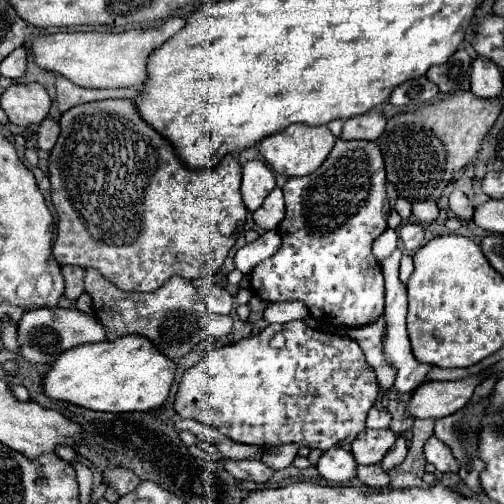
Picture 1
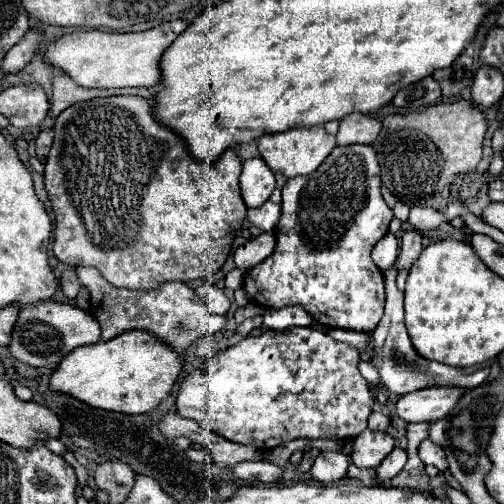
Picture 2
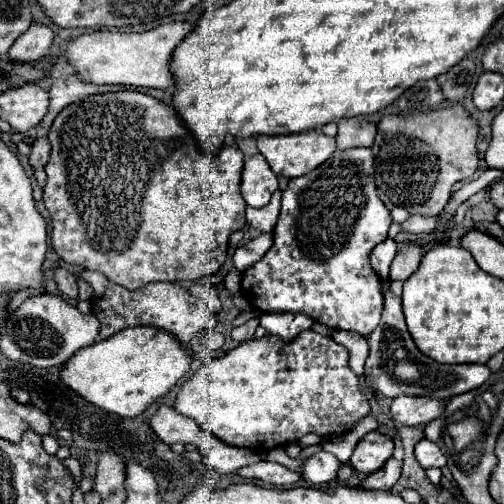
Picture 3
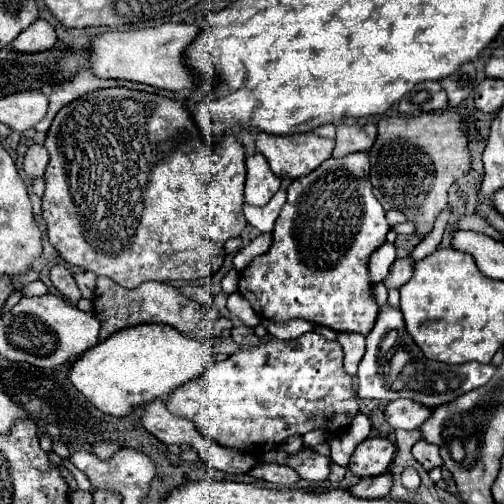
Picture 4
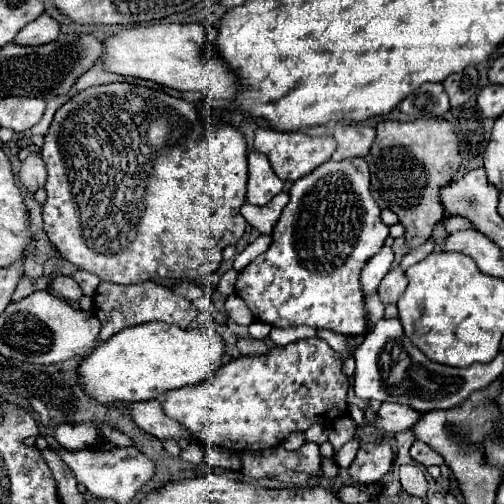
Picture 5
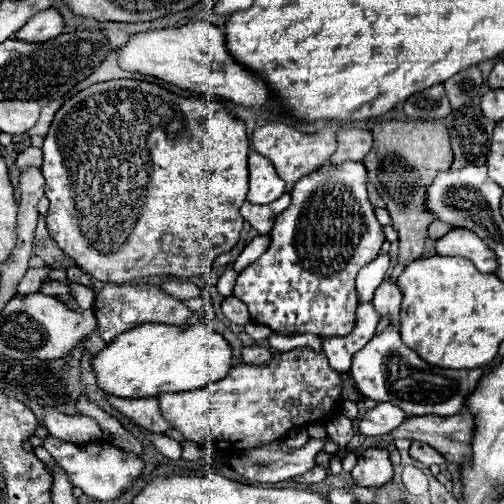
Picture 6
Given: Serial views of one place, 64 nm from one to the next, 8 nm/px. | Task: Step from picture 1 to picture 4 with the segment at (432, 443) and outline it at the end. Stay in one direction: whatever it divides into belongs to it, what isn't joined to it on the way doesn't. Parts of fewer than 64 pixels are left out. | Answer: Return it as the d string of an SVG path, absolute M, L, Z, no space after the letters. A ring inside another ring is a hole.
M418 440L418 442L414 444L414 448L412 448L412 454L414 454L414 458L416 458L426 470L430 470L430 468L434 468L434 466L442 466L438 448L432 446L432 444L428 444L426 440Z

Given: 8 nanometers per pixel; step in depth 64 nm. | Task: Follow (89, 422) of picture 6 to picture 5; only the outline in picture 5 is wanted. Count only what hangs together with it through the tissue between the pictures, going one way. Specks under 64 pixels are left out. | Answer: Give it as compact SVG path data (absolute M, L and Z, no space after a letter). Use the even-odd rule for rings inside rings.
M60 422L54 426L54 438L66 446L66 448L86 448L86 446L94 446L100 442L100 434L98 430L92 426L92 424L76 424L76 426L70 426L68 422Z

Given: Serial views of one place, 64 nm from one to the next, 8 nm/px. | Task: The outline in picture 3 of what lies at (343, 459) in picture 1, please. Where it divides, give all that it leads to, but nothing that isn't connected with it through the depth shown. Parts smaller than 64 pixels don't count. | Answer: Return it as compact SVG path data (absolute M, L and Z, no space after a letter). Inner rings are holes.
M318 452L304 460L302 478L312 484L324 484L324 482L330 482L336 478L338 466L340 466L340 462L332 454Z

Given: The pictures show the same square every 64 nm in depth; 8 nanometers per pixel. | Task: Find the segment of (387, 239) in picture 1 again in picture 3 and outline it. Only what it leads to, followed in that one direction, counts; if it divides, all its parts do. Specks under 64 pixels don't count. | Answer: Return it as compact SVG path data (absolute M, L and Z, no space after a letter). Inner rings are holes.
M390 238L380 242L372 250L372 258L370 258L372 260L372 268L382 280L388 278L388 268L390 268L390 262L394 260L394 256L396 256L396 242L390 240Z

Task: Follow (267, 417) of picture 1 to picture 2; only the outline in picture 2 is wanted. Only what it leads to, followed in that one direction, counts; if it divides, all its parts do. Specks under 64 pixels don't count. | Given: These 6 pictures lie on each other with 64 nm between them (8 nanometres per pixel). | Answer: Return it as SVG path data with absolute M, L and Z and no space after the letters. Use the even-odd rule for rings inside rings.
M310 326L292 328L292 332L266 330L258 338L248 336L236 346L218 352L205 360L198 370L190 372L180 384L176 410L180 416L196 420L200 426L210 428L230 442L260 450L272 450L294 438L354 438L366 430L366 420L374 402L370 384L356 368L358 360L360 356L354 348Z

